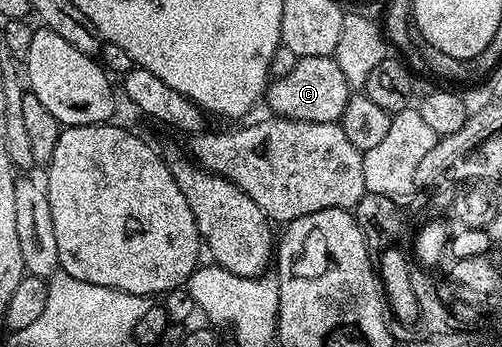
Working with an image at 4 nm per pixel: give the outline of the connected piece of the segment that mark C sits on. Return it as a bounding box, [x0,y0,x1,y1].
[265,55,353,123]

